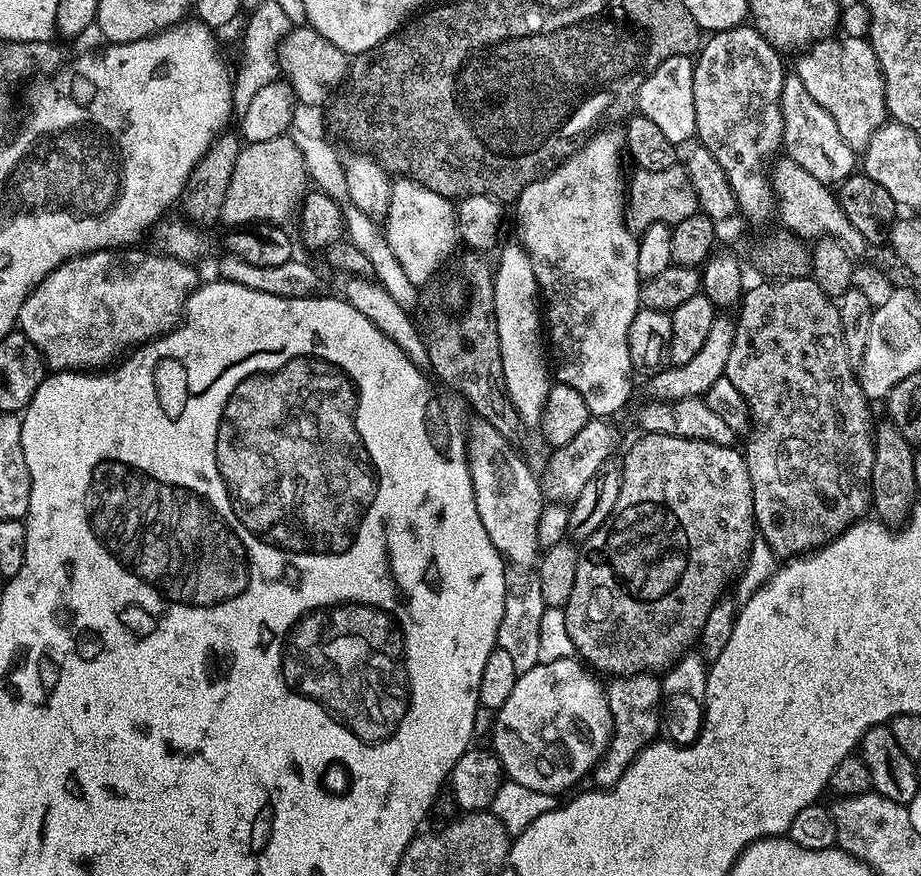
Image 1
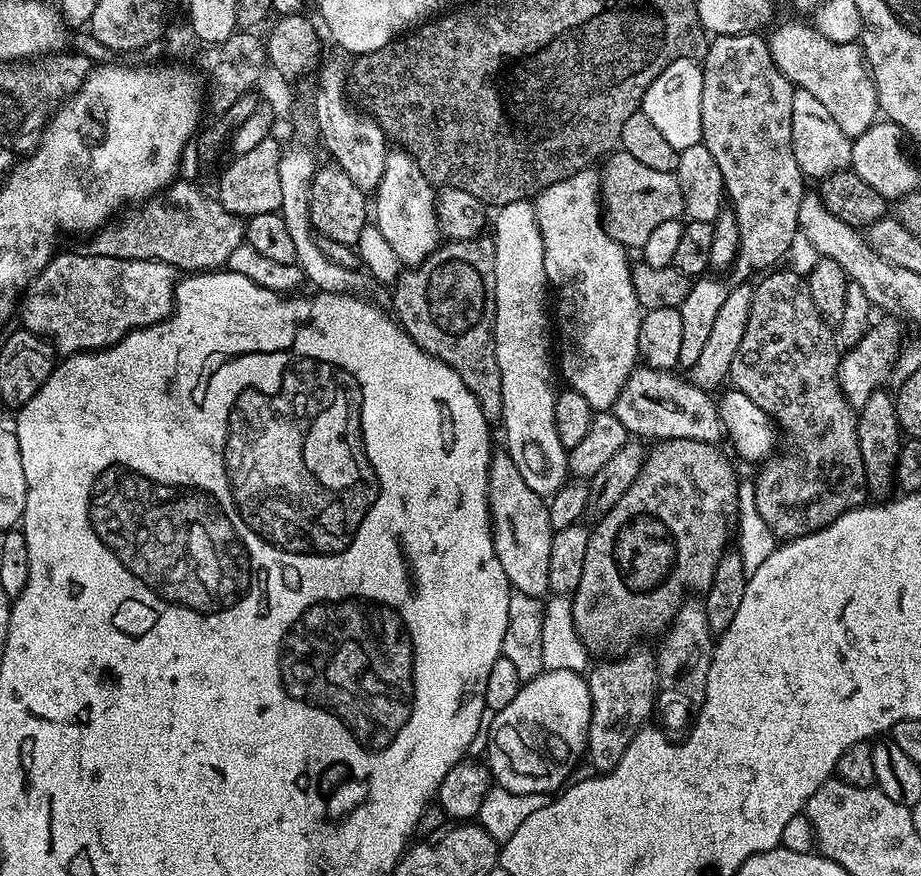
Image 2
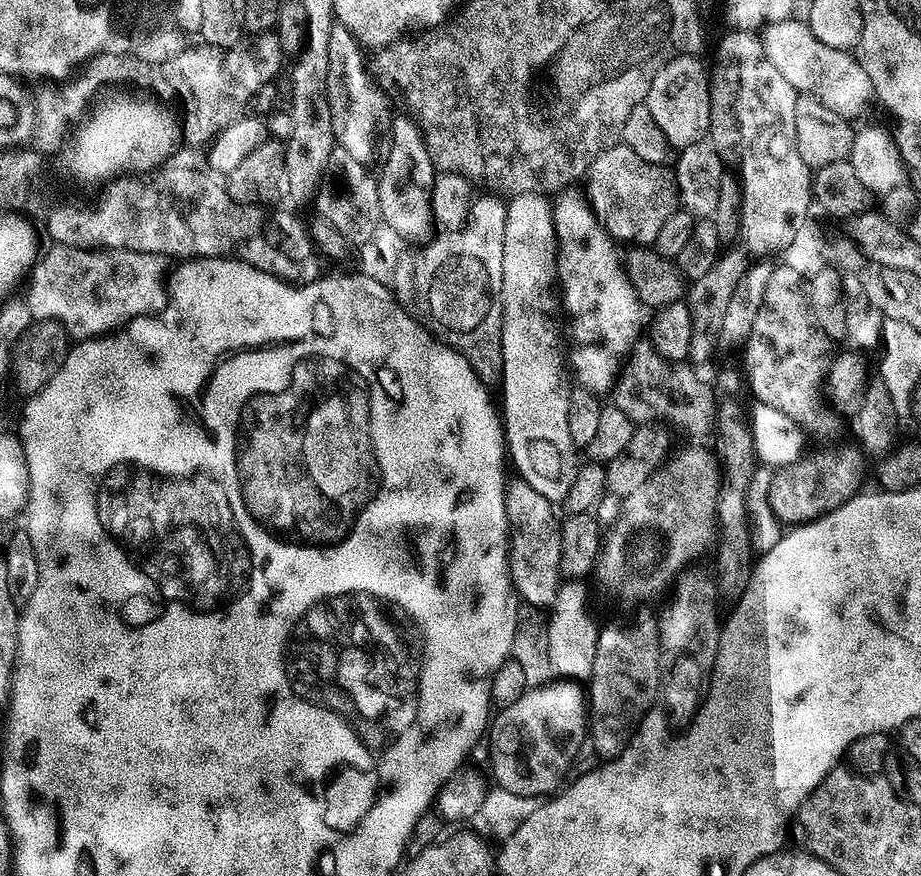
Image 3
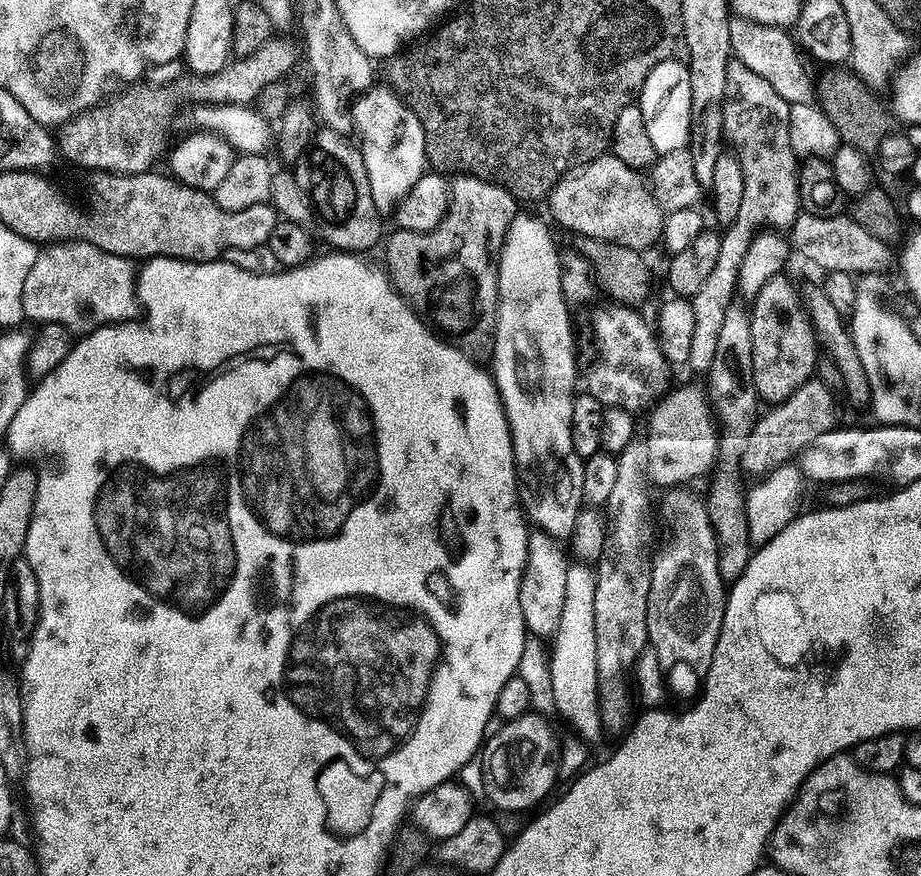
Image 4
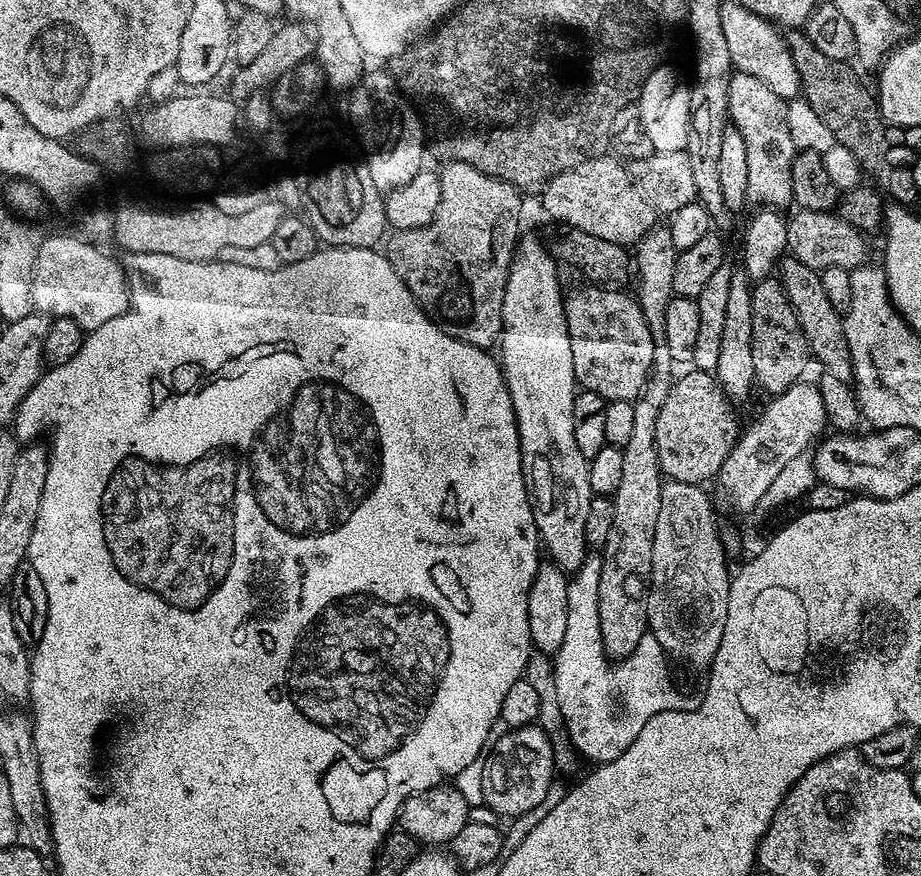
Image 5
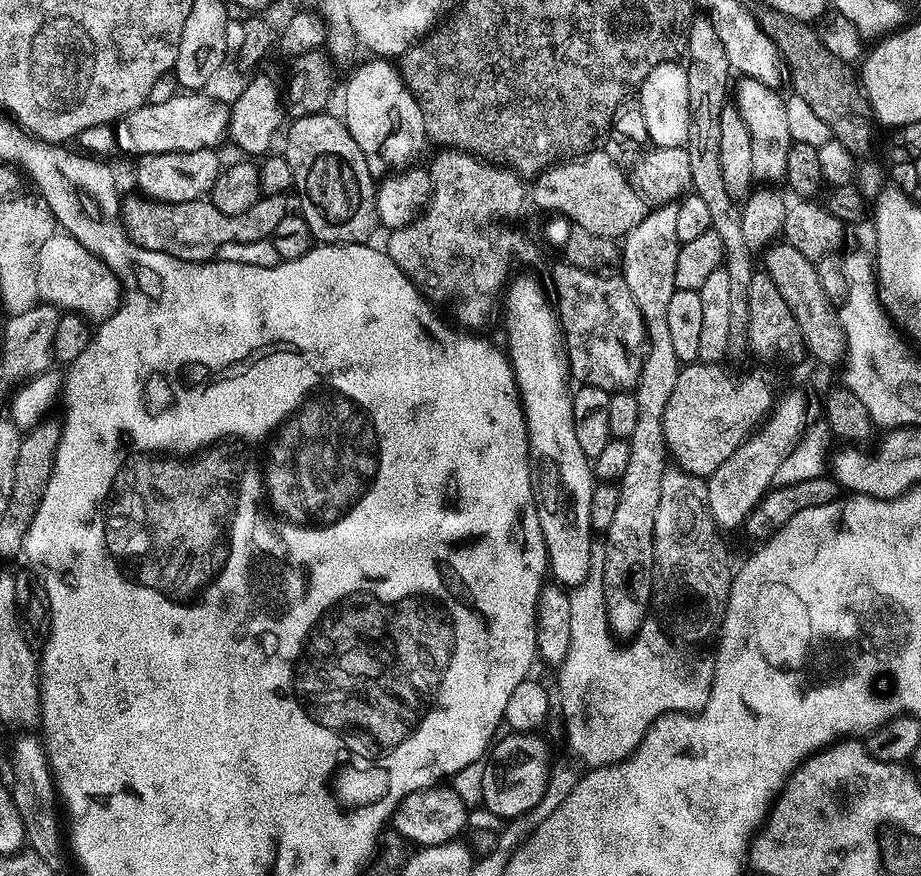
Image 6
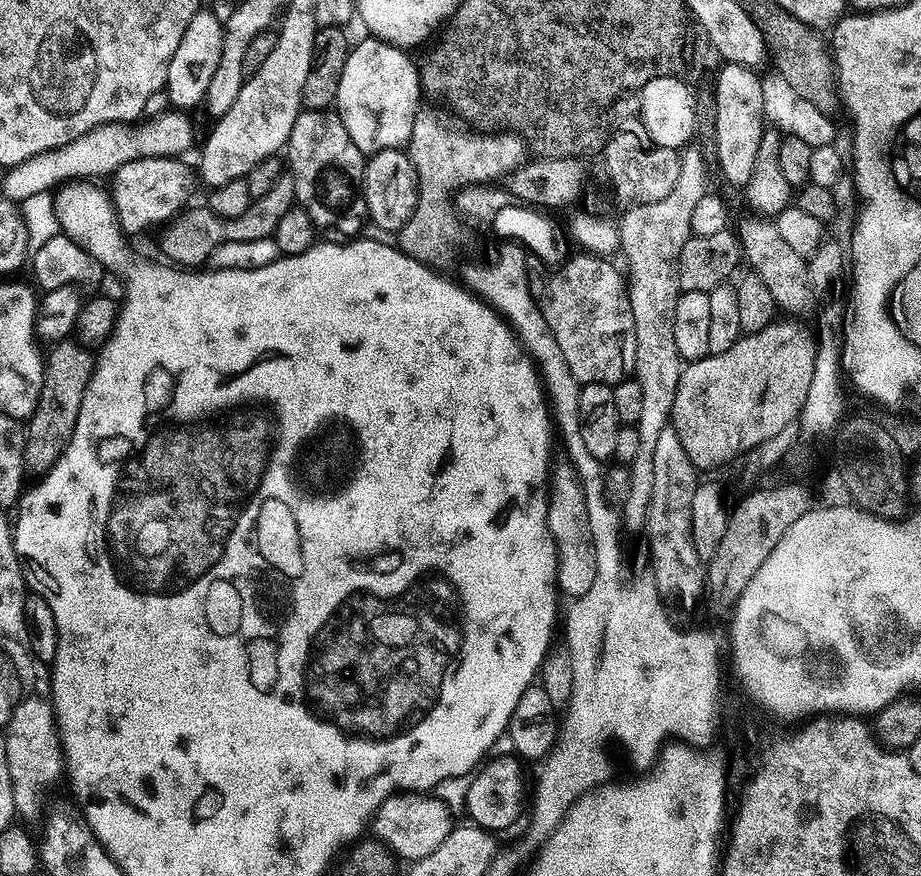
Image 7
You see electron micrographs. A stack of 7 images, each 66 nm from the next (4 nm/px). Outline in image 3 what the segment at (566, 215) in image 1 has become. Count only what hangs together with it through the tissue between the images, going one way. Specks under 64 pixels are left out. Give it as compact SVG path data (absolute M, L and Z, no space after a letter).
M572 196L555 201L554 219L558 288L562 293L562 312L568 315L568 328L572 331L570 368L580 379L579 387L604 394L615 383L626 355L639 339L640 327L645 327L646 305L637 298L624 273L618 252L616 256L617 245L587 203Z

